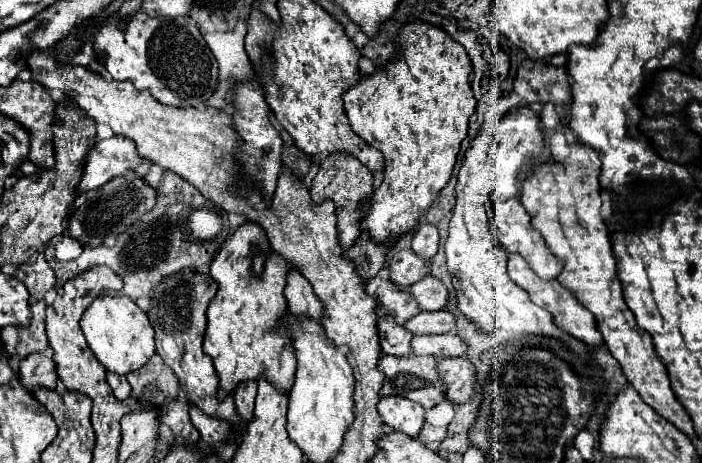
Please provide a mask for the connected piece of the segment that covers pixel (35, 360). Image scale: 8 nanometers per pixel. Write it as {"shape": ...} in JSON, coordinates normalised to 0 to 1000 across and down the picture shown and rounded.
{"shape":[[[48,762],[28,780],[28,827],[46,844],[46,836],[66,836],[77,840],[83,827],[77,780],[68,775],[63,762]]]}

